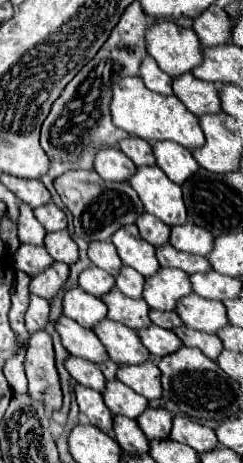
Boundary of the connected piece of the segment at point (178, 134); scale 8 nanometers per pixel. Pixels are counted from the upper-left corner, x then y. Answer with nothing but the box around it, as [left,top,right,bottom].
[110,76,204,150]

